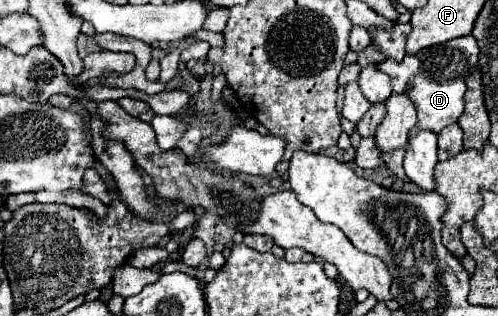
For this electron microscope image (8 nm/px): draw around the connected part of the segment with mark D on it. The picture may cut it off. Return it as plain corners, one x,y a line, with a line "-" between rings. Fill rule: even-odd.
472,35
452,39
448,43
428,47
418,55
406,55
402,63
392,63
386,59
378,63
380,71
390,75
392,79
392,93
402,93
412,99
418,111
418,123
414,129
430,129
440,133
450,123
456,123
464,111
464,91
466,91
466,77
476,69
478,63
478,45

